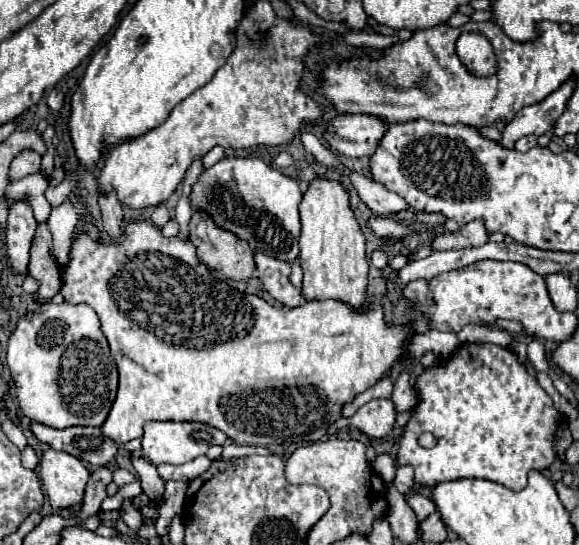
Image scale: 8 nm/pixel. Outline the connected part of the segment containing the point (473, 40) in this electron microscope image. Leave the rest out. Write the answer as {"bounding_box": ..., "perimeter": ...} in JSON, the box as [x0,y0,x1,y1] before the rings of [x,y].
{"bounding_box":[456,33,498,77],"perimeter":[[[462,33],[456,41],[456,55],[472,75],[488,77],[498,71],[494,47],[482,33]]]}

